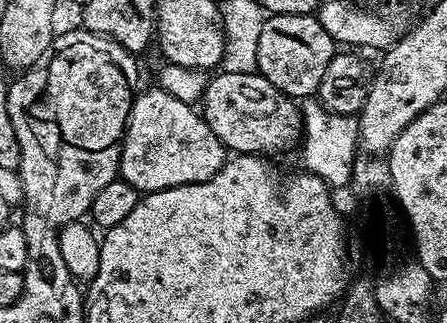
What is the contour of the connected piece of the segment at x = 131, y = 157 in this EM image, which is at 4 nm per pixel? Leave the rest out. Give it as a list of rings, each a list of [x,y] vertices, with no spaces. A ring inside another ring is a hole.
[[[153,86],[146,92],[138,91],[133,97],[133,105],[129,111],[129,124],[125,128],[125,138],[121,141],[120,179],[131,182],[138,192],[158,192],[175,186],[187,186],[195,182],[207,182],[227,159],[227,149],[219,138],[215,138],[215,130],[207,126],[204,116],[194,105],[181,102],[172,97],[160,86]]]

